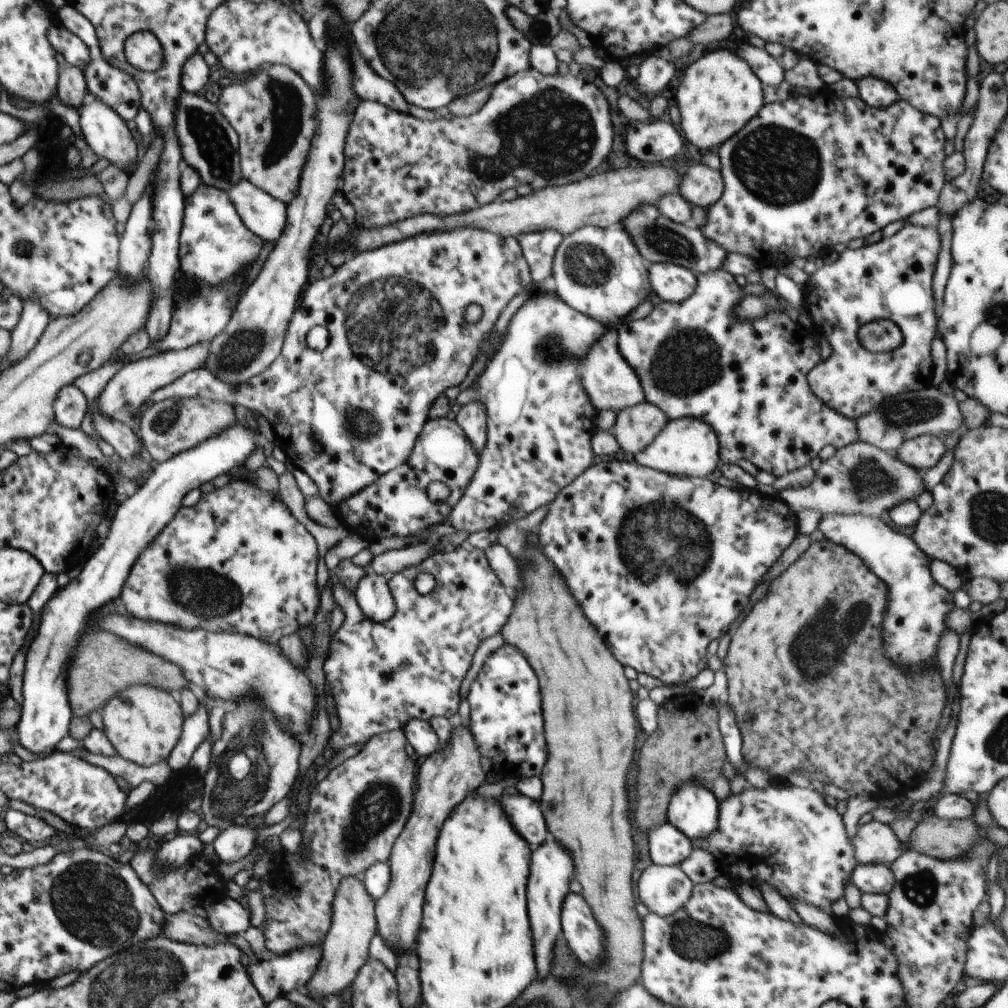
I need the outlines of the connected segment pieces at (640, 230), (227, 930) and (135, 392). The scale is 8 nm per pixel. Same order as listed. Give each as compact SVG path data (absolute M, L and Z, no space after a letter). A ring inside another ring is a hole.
M645 205L631 212L622 222L636 243L640 254L653 263L672 263L691 270L696 275L723 268L729 253L716 241L710 240L701 228L690 228L666 218L657 206Z
M226 896L219 903L210 906L206 920L215 931L226 936L242 935L252 926L250 913L237 899Z
M195 344L188 348L175 351L160 351L158 354L124 364L111 378L96 400L99 409L111 419L123 422L134 432L138 430L139 414L149 403L151 394L184 376L187 372L204 367L209 355L208 344Z

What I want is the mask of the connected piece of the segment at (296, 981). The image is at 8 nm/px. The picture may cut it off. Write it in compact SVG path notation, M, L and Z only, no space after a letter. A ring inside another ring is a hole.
M306 945L270 960L246 964L246 972L268 1005L275 998L304 986L316 972L323 957L322 945Z

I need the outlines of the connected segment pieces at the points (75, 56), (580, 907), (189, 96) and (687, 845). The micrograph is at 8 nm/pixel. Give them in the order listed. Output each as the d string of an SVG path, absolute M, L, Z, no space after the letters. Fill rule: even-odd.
M57 20L48 27L47 37L52 48L65 57L67 64L82 70L88 64L89 50L86 44Z
M568 894L562 906L562 934L582 964L596 966L604 954L604 934L580 894Z
M182 89L177 102L175 133L180 143L183 165L192 167L201 178L202 185L208 185L229 192L243 178L239 157L239 136L217 105L202 96Z
M669 821L652 827L650 856L655 865L679 865L692 852L691 840Z

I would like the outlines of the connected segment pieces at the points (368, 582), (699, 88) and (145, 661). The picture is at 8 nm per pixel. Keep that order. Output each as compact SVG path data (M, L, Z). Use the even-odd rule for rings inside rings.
M366 571L354 591L362 612L374 622L388 620L396 610L388 580L381 574Z
M719 46L692 62L686 69L675 99L681 114L678 124L688 142L702 152L714 152L740 132L765 105L763 84L755 72L734 52Z
M87 630L79 640L77 655L68 677L69 701L72 715L82 718L102 710L112 697L135 685L146 685L163 691L179 693L186 689L189 680L180 665L124 640L113 632Z

